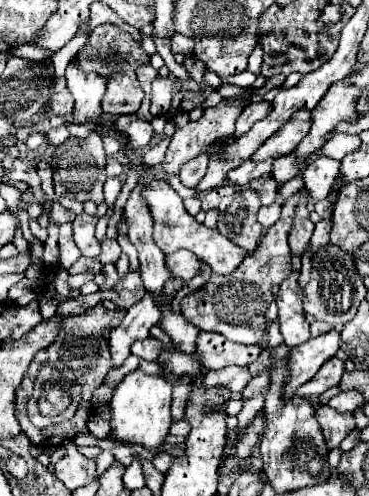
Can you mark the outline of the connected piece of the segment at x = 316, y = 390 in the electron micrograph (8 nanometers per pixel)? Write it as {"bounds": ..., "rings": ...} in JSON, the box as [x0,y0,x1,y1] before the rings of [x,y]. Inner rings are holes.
{"bounds":[296,356,344,396],"rings":[[[334,356],[330,362],[326,362],[326,364],[322,366],[322,370],[318,370],[318,374],[316,374],[310,382],[302,384],[296,394],[298,394],[298,396],[312,396],[312,394],[320,396],[320,394],[324,394],[328,388],[336,386],[336,384],[340,382],[342,374],[344,374],[344,362]]]}

